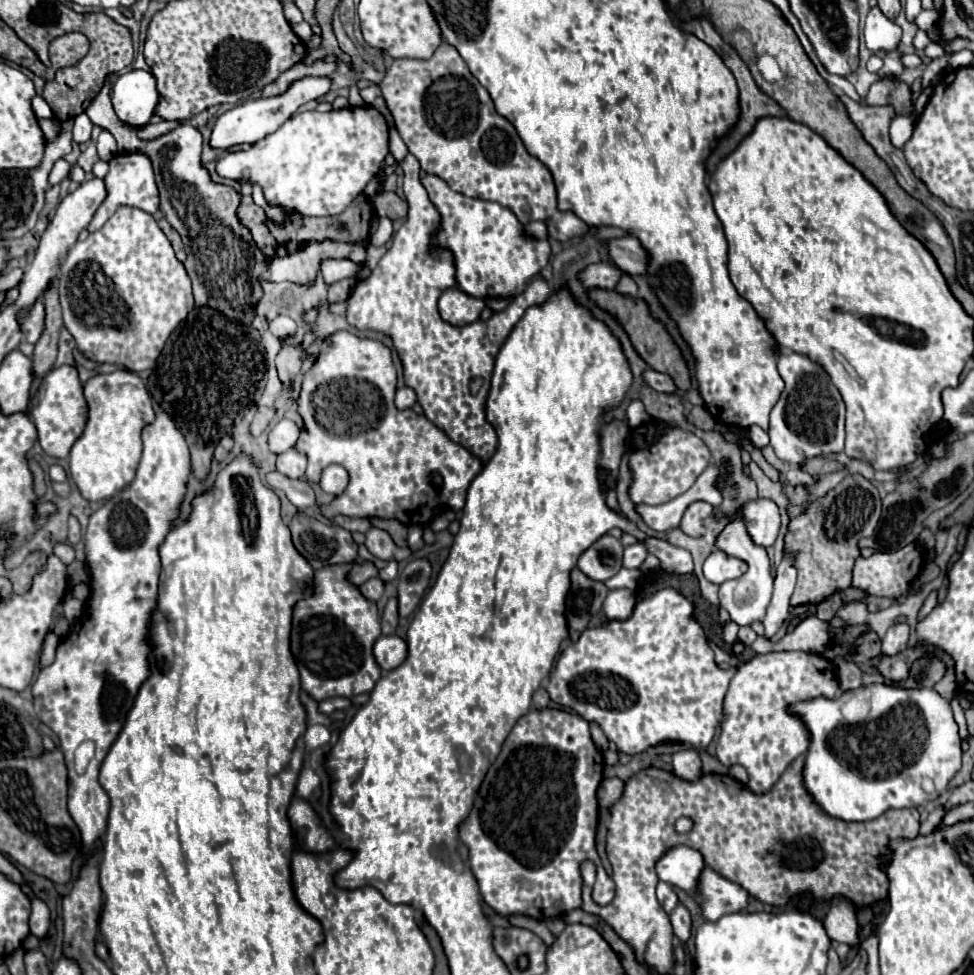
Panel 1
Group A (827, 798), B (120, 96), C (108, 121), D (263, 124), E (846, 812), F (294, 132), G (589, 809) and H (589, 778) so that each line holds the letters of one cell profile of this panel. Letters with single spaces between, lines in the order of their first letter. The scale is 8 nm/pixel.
A E
B
C
D
F
G H

